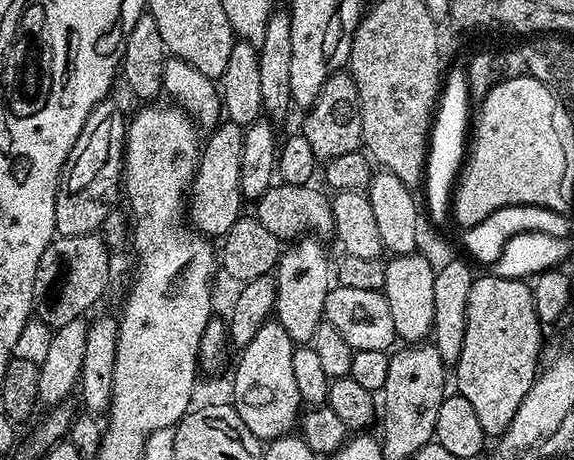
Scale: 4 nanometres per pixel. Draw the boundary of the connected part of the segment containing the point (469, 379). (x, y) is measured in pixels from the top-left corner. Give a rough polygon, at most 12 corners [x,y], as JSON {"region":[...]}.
{"region":[[531,283],[469,289],[458,394],[502,436],[541,370]]}

